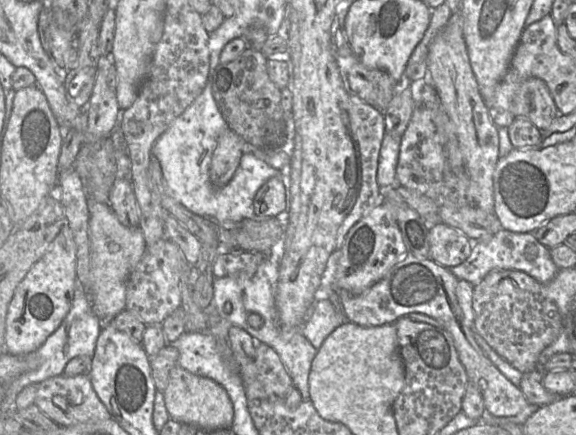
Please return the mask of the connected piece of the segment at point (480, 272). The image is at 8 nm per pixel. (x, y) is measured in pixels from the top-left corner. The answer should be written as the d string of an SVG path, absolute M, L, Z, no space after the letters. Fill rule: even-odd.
M504 229L484 241L474 242L469 257L449 269L458 280L466 280L473 286L493 270L523 271L541 284L549 283L559 270L551 258L550 249L535 238L534 232L517 233Z

